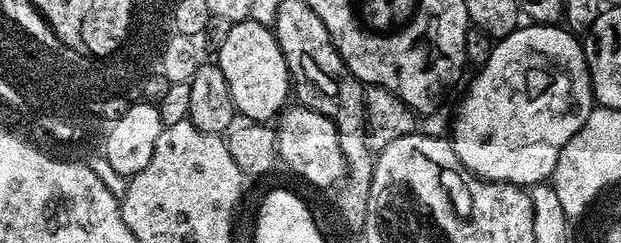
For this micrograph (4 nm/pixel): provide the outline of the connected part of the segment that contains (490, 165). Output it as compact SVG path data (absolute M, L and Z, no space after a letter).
M521 25L507 37L494 42L491 57L487 57L487 61L480 64L478 71L481 72L474 77L473 84L470 85L469 92L466 93L465 100L462 101L461 108L458 109L457 116L453 119L453 135L451 134L453 152L468 171L472 171L480 179L490 183L513 183L516 187L526 189L532 188L532 183L543 182L544 184L555 169L560 151L579 133L580 127L587 121L589 112L595 106L582 40L574 32L561 25Z

